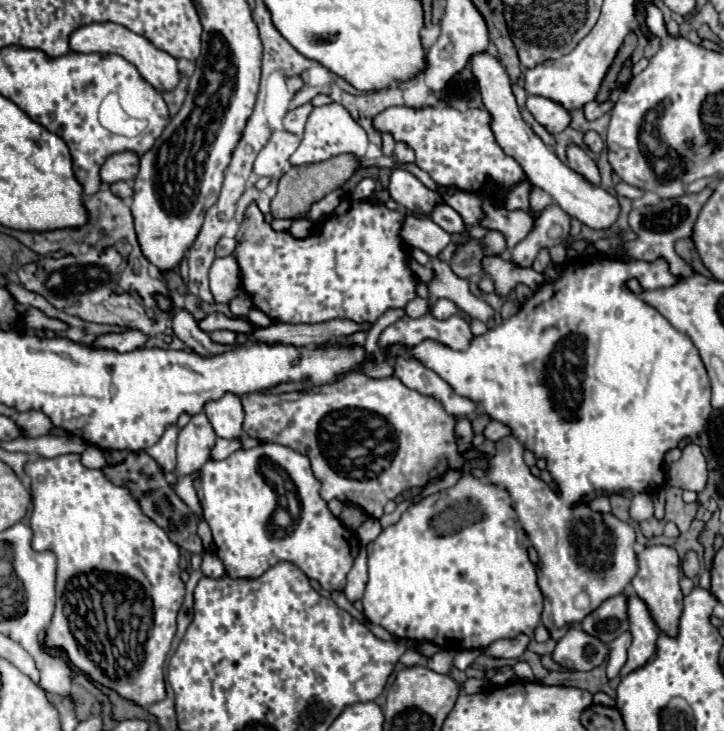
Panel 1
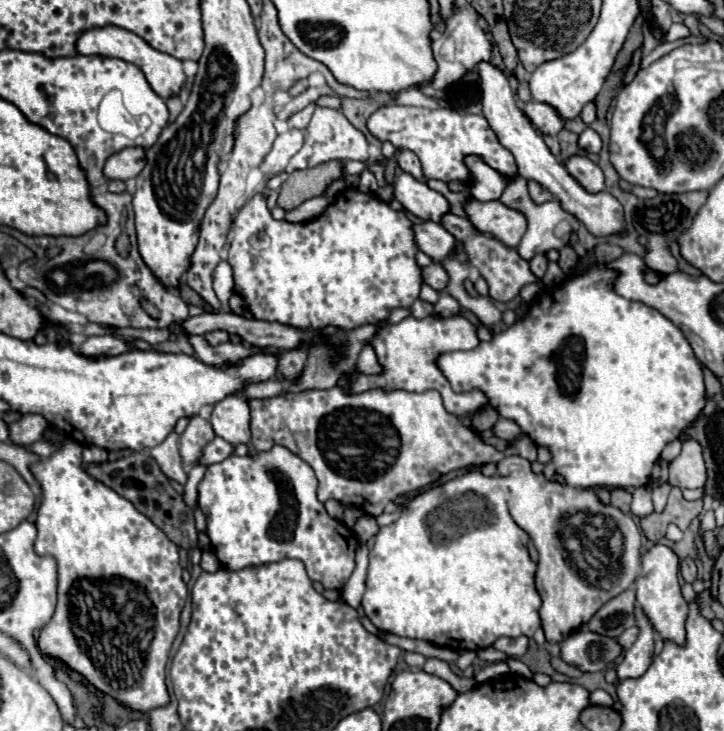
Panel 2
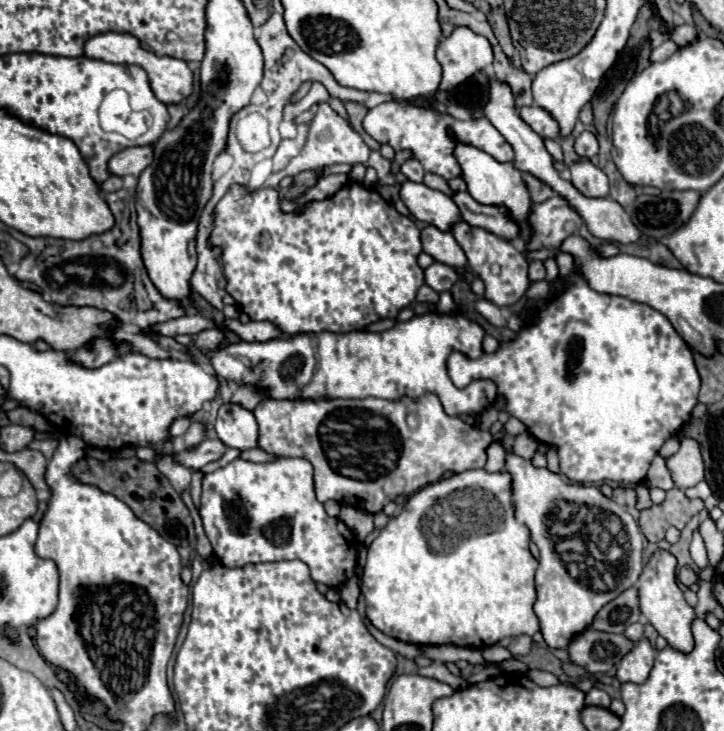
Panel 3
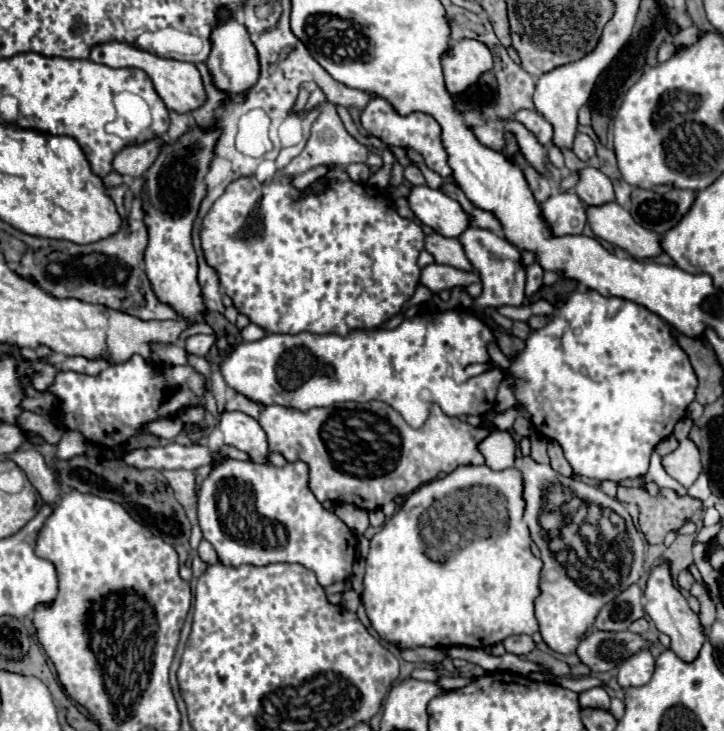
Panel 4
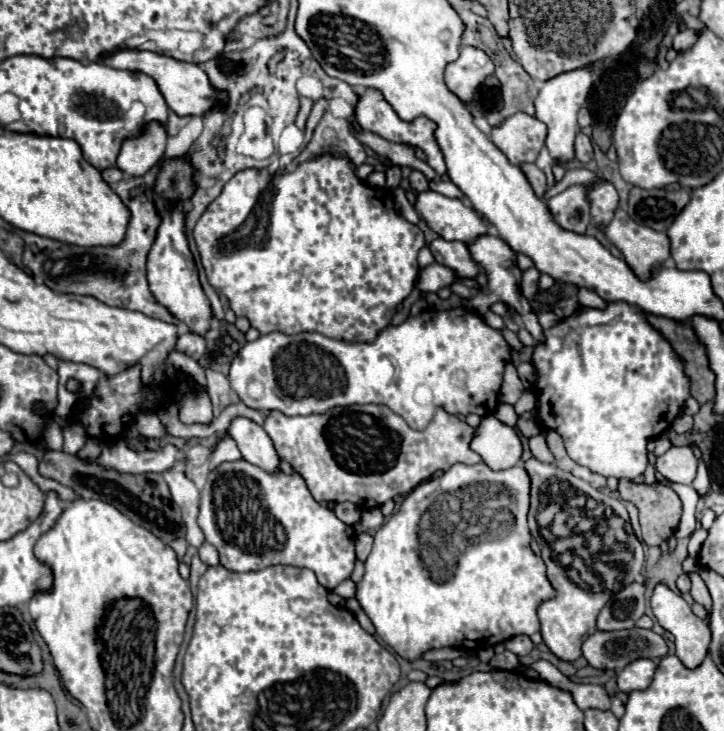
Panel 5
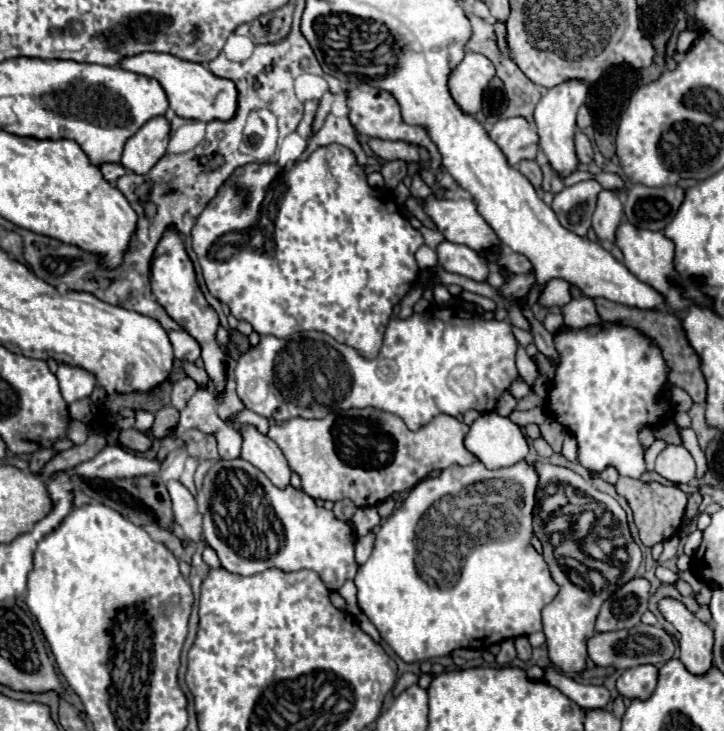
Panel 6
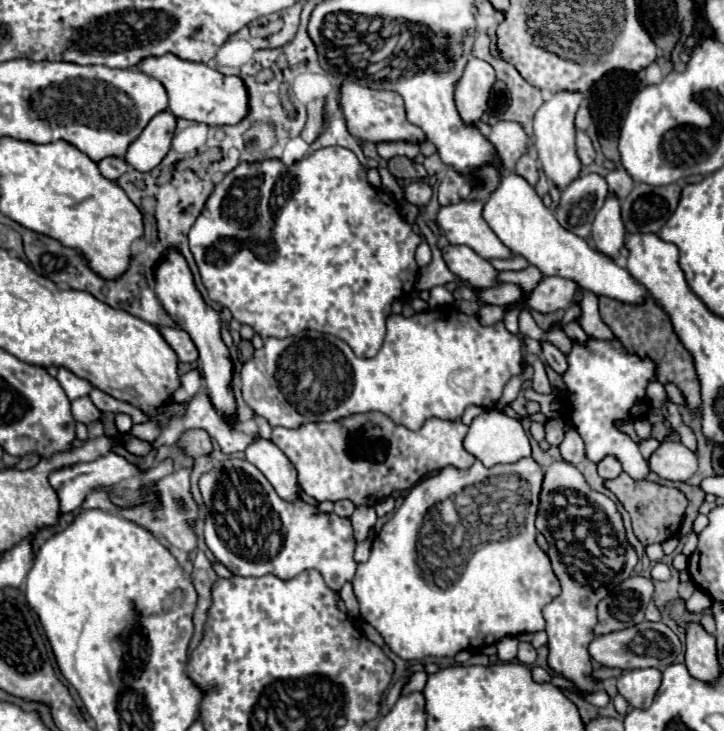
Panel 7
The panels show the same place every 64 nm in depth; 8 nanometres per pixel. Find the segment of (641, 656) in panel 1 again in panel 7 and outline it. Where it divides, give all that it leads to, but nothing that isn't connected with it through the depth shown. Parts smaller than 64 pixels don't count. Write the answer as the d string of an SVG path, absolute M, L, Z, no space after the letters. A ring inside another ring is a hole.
M656 668L628 670L618 678L618 692L630 702L632 708L646 710L660 688L660 680L662 672Z

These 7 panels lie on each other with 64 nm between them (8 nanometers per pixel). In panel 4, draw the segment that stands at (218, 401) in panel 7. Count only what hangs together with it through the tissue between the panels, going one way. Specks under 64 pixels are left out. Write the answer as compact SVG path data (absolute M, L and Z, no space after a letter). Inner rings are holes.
M188 128L176 144L164 144L160 156L146 172L146 218L148 224L148 248L144 252L146 274L152 290L160 302L166 302L178 316L202 322L206 314L204 296L198 284L196 252L192 248L192 224L198 214L200 200L204 198L204 174L212 162L212 144L216 132L202 132L200 128Z

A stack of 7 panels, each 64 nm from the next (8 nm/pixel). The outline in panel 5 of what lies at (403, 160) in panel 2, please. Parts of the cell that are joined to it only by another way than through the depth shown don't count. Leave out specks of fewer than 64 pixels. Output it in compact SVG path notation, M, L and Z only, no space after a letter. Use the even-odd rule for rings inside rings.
M412 172L410 174L410 186L416 190L416 192L426 192L428 190L428 180L424 178L422 172Z

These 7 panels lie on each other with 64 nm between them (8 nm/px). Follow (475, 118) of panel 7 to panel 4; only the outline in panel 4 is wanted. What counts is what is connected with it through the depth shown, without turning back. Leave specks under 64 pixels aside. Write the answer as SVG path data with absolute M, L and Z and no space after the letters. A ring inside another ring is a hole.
M462 40L452 46L450 52L442 60L444 80L450 94L462 94L468 86L476 84L480 76L492 68L492 54L490 50L476 40Z

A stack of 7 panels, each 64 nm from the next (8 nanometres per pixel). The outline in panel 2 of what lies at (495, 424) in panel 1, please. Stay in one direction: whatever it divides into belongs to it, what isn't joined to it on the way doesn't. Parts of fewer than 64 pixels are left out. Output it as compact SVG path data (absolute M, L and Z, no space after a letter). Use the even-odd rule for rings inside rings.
M500 418L500 420L496 422L496 426L494 426L494 432L496 432L496 436L500 436L500 438L504 438L504 440L512 440L512 438L516 438L522 430L520 430L520 426L518 426L514 420Z

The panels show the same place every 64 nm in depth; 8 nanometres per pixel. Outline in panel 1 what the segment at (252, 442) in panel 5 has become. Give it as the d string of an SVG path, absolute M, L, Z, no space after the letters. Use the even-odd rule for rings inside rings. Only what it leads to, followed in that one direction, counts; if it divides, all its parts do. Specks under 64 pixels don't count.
M224 394L220 400L208 402L204 410L216 436L226 440L240 440L244 436L244 406L240 396Z

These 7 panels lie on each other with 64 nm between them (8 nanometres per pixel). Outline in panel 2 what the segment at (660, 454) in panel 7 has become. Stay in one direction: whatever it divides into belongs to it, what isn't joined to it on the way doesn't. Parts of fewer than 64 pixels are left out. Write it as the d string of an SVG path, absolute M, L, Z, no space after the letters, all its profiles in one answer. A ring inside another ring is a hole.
M686 440L678 458L670 462L670 486L676 488L700 488L706 482L706 466L702 460L702 448L696 440Z

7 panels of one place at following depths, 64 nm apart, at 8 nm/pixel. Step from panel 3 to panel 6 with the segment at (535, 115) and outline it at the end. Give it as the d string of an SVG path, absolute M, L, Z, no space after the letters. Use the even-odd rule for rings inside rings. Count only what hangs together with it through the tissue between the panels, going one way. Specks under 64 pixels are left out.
M524 118L498 120L488 134L500 146L508 164L512 166L524 158L534 158L538 152L536 130Z

